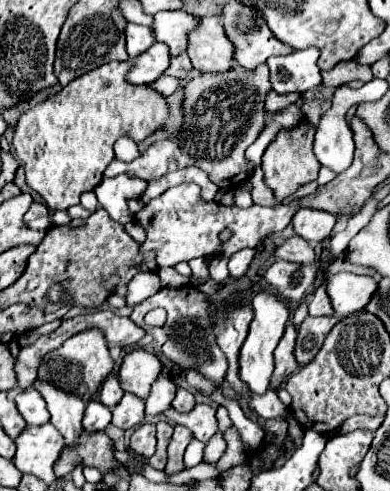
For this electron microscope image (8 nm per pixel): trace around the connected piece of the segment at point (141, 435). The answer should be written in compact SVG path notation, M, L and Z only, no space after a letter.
M141 424L133 436L131 436L131 450L135 452L137 458L151 458L155 454L155 444L157 444L157 438L155 438L155 424Z

